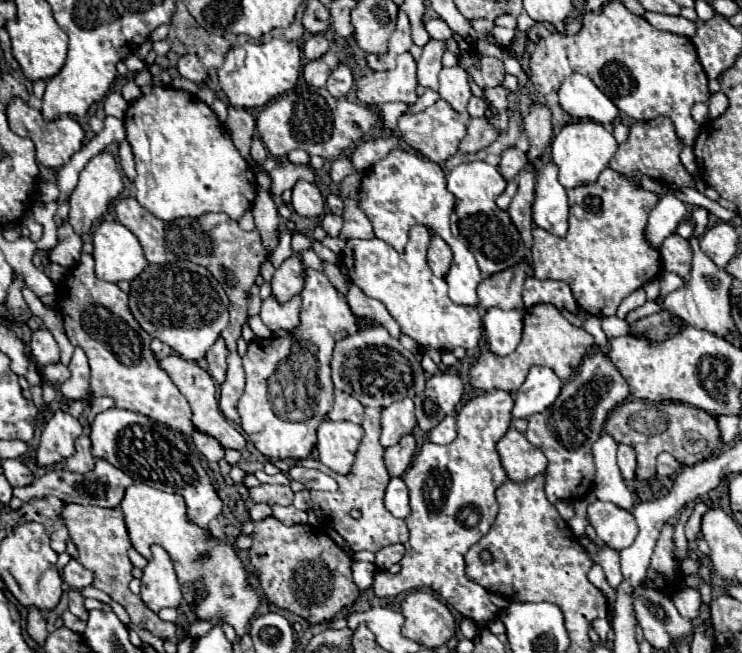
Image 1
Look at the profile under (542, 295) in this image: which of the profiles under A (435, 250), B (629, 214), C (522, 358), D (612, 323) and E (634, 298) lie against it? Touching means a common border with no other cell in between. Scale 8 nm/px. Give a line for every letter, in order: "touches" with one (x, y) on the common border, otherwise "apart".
A: apart
B: touches (563, 282)
C: touches (543, 302)
D: apart
E: apart

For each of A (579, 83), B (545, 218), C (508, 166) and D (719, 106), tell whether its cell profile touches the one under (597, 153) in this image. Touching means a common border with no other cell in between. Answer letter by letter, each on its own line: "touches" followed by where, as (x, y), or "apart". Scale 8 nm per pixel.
A: touches (593, 121)
B: touches (557, 175)
C: apart
D: apart

